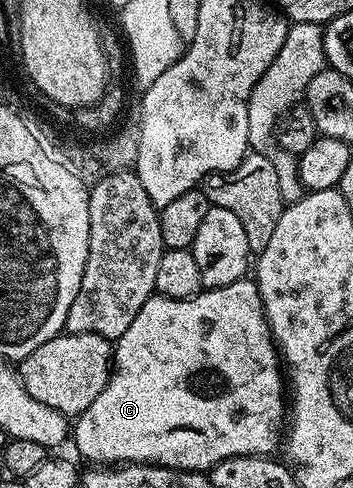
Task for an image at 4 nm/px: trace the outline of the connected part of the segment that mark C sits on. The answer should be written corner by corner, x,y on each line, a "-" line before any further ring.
243,278
223,288
203,290
190,300
173,300
167,296
153,295
140,306
140,314
132,318
132,326
124,330
112,348
112,371
104,390
96,402
88,406
72,424
72,444
91,465
117,466
120,464
159,464
165,468
179,468
189,472
202,472
219,464
224,458
233,456
270,456
273,448
280,444
284,432
284,417
288,412
288,396
284,391
284,364
278,355
278,345
264,314
258,286
253,279

